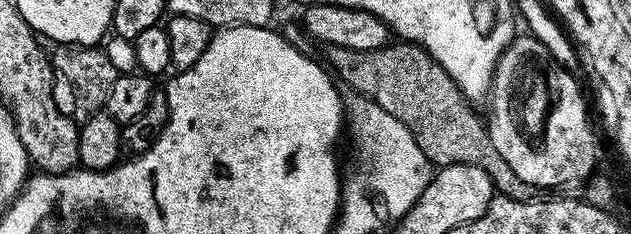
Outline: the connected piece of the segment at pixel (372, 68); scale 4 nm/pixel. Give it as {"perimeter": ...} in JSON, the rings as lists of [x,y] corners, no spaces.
{"perimeter":[[[404,40],[374,50],[359,48],[324,47],[324,61],[342,83],[346,82],[358,95],[379,104],[391,116],[395,116],[415,136],[415,144],[440,168],[451,164],[471,164],[483,168],[491,176],[494,191],[506,198],[520,202],[532,202],[534,187],[528,186],[503,160],[503,155],[491,144],[489,127],[476,114],[474,103],[463,96],[461,89],[447,76],[447,72],[422,46]]]}

